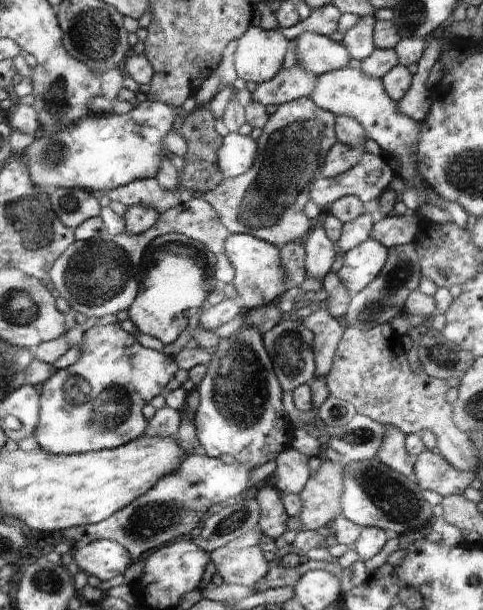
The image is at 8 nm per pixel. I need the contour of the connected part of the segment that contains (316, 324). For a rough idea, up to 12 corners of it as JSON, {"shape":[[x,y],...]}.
{"shape":[[325,305],[303,323],[315,335],[316,375],[327,377],[345,327]]}

